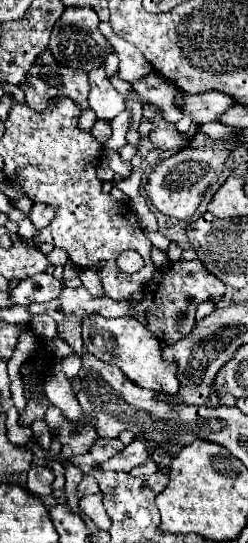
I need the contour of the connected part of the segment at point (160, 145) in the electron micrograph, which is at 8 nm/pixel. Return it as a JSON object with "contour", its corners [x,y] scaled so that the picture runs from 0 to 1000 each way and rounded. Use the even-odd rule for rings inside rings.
{"contour":[[[621,225],[629,239],[605,243],[605,262],[637,273],[637,276],[677,276],[677,280],[718,280],[742,265],[758,265],[766,258],[742,254],[742,247],[718,247],[702,228],[669,232],[669,225]]]}

